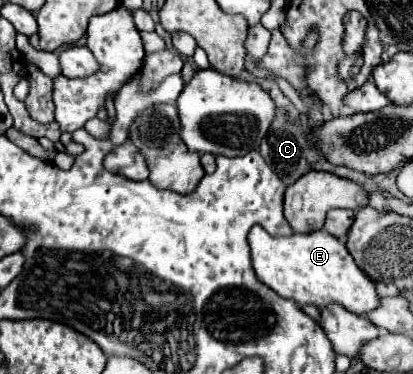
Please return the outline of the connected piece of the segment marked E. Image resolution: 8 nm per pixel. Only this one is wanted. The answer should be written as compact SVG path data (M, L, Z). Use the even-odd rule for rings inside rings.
M253 226L249 232L251 260L255 276L279 296L303 304L315 304L323 308L331 302L345 306L355 314L365 314L375 310L379 296L375 292L375 282L367 278L345 244L325 230L315 230L309 234L291 234L291 236L271 236L261 226Z

